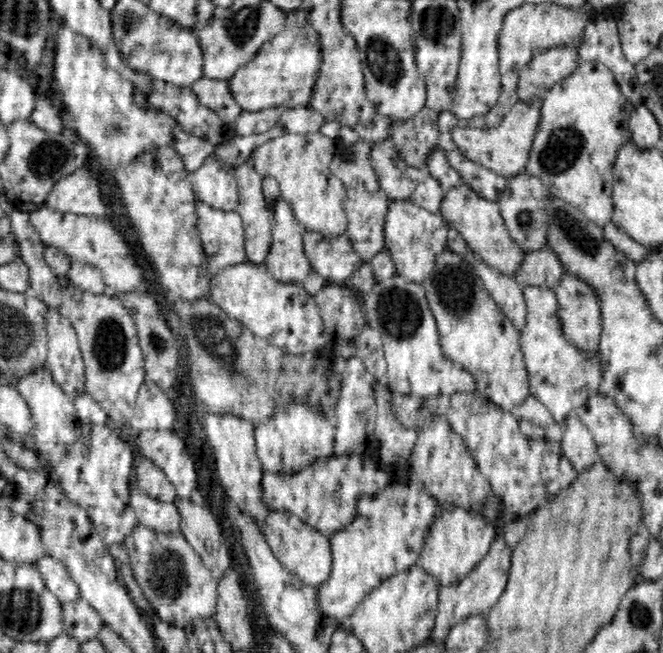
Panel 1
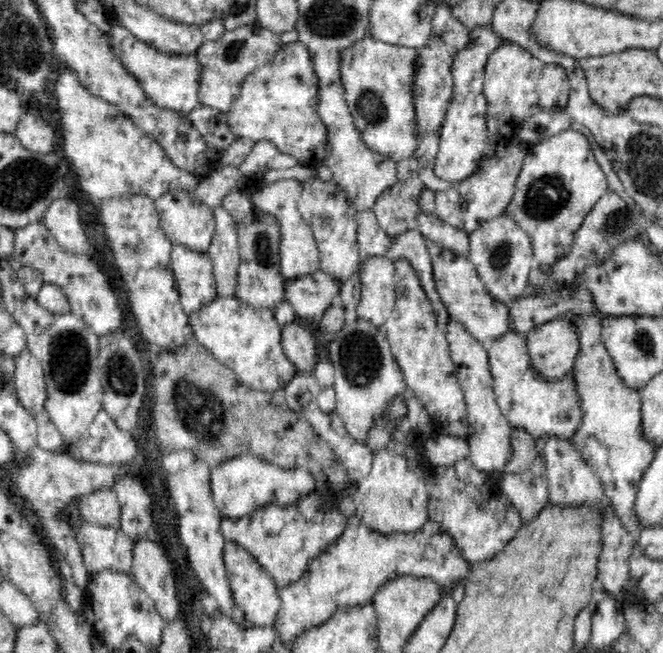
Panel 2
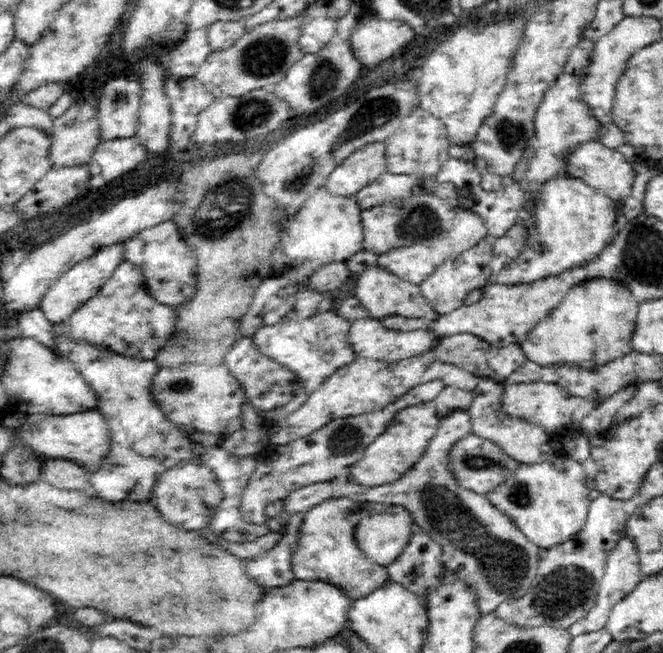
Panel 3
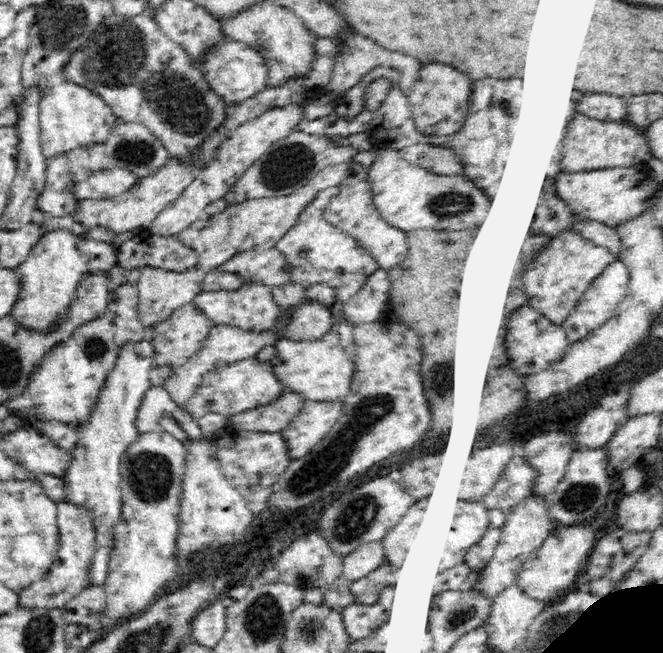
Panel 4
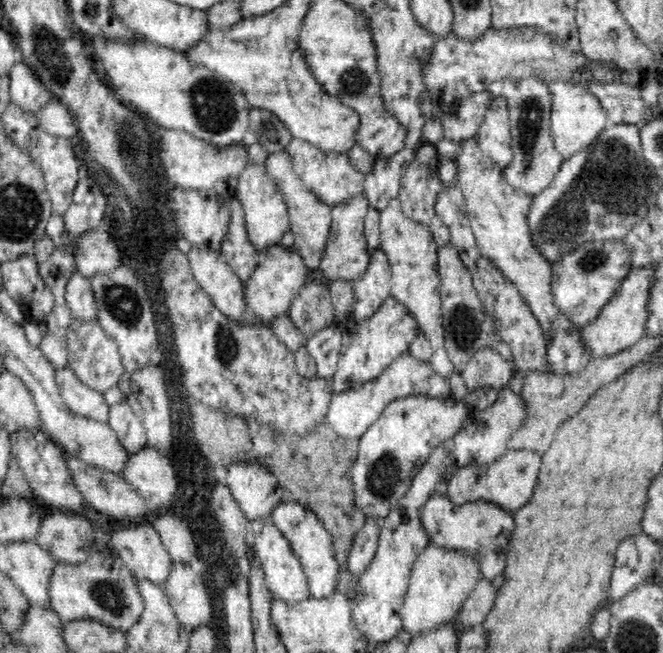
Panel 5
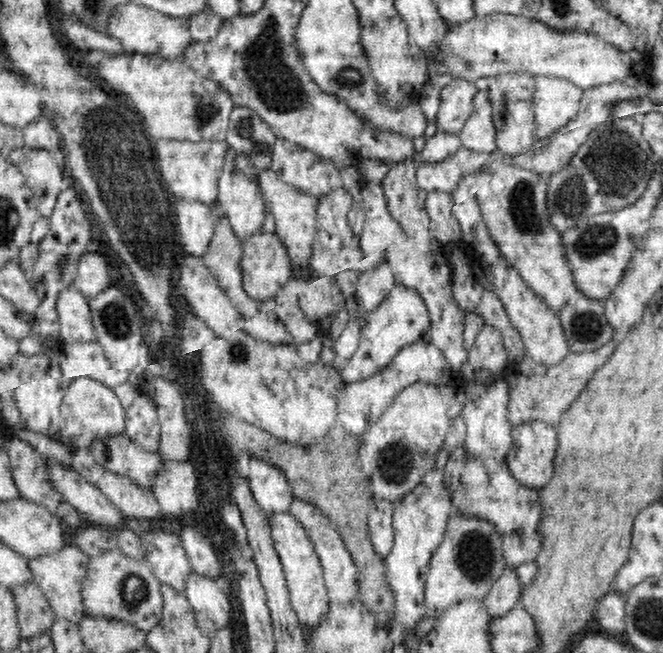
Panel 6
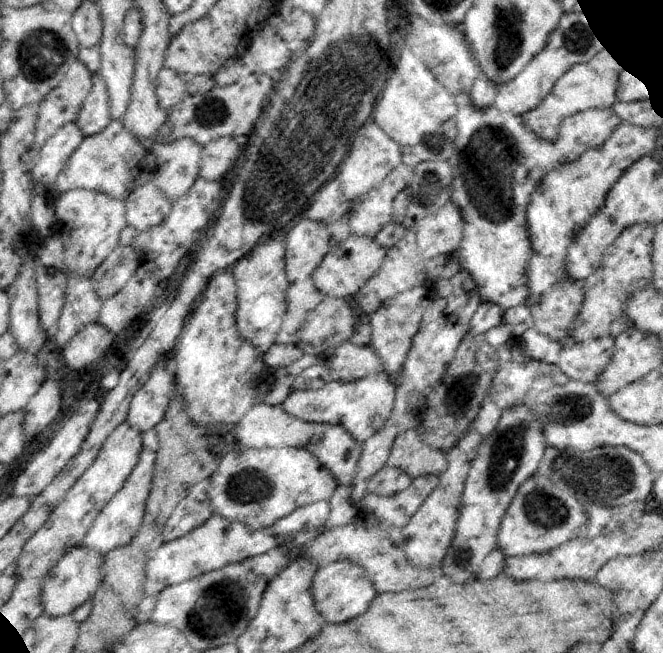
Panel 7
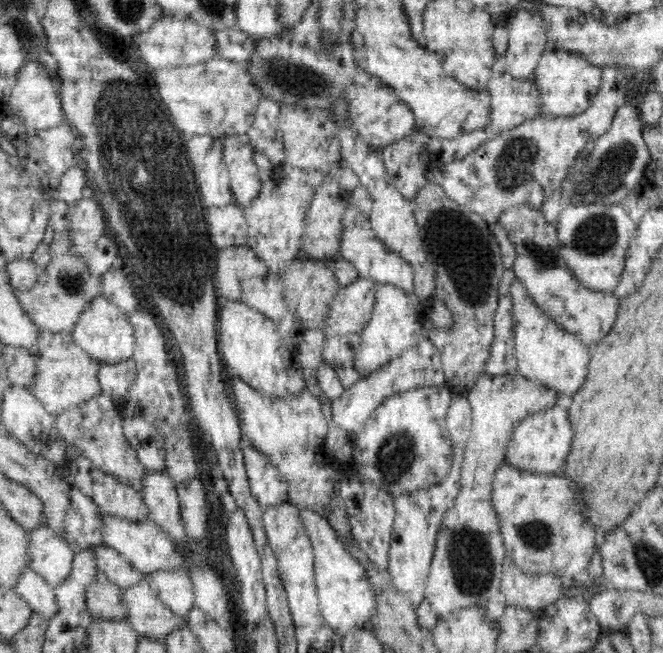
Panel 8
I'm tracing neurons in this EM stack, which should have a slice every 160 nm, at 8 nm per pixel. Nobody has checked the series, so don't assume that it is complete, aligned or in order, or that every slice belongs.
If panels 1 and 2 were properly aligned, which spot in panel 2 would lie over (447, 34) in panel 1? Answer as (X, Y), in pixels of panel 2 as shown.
(431, 85)

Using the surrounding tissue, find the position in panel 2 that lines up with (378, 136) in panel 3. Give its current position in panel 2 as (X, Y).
(170, 263)

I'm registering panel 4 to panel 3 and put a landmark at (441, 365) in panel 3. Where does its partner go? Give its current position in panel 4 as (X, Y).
(196, 247)

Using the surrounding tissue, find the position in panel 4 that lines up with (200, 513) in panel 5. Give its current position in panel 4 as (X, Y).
(584, 388)

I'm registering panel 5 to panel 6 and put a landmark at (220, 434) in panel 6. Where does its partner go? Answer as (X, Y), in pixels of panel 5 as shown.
(212, 438)

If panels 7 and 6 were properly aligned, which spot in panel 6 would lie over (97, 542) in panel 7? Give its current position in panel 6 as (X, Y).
(350, 609)

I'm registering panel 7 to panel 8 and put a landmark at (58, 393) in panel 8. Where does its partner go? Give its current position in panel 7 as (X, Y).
(97, 184)

